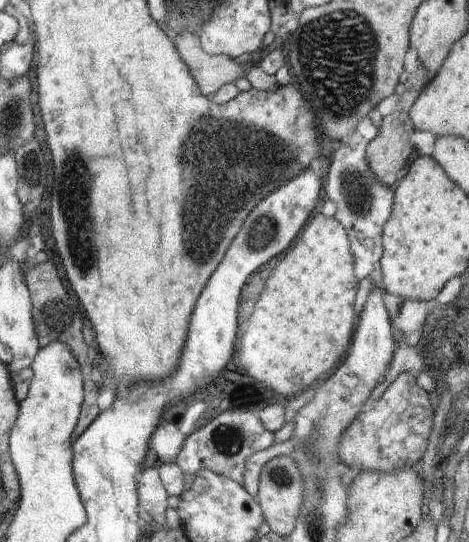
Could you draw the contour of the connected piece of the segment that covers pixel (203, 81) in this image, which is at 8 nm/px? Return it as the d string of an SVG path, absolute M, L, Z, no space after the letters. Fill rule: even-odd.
M179 33L173 37L173 43L201 93L207 97L212 97L223 85L235 84L237 79L245 76L235 59L205 53L195 33Z

